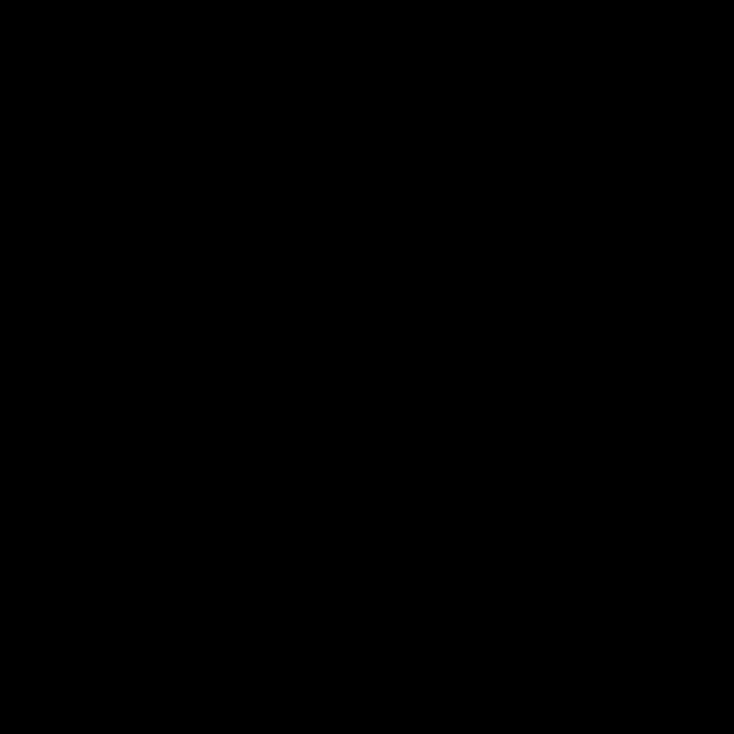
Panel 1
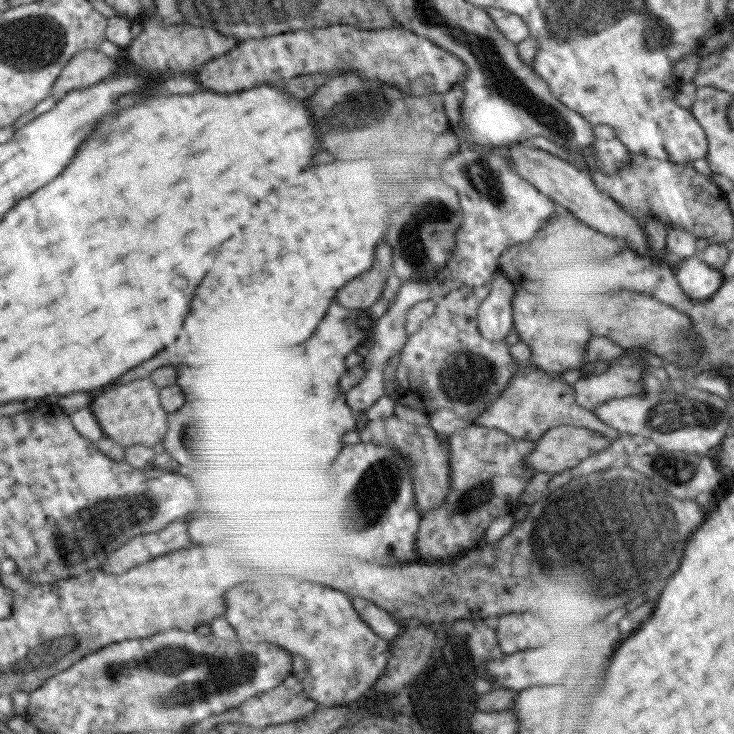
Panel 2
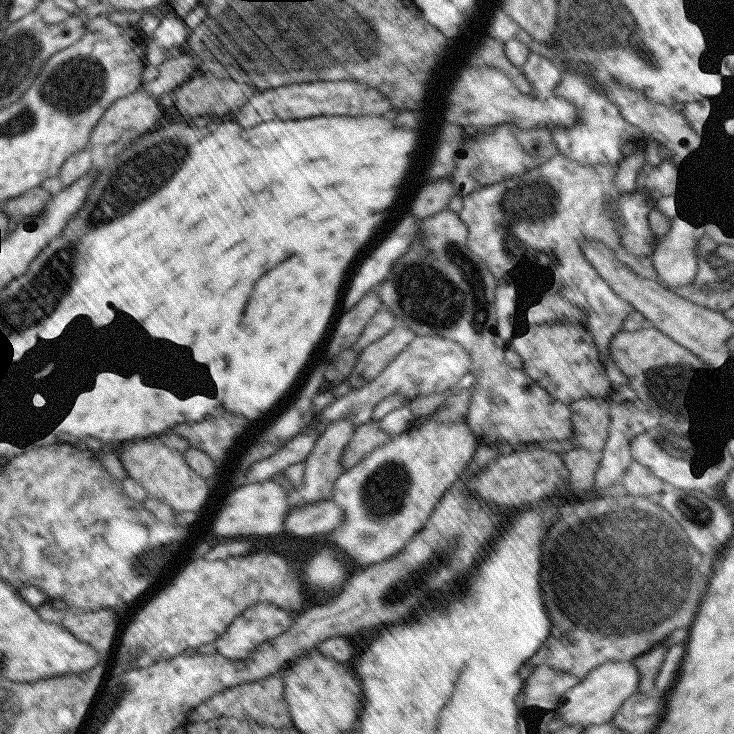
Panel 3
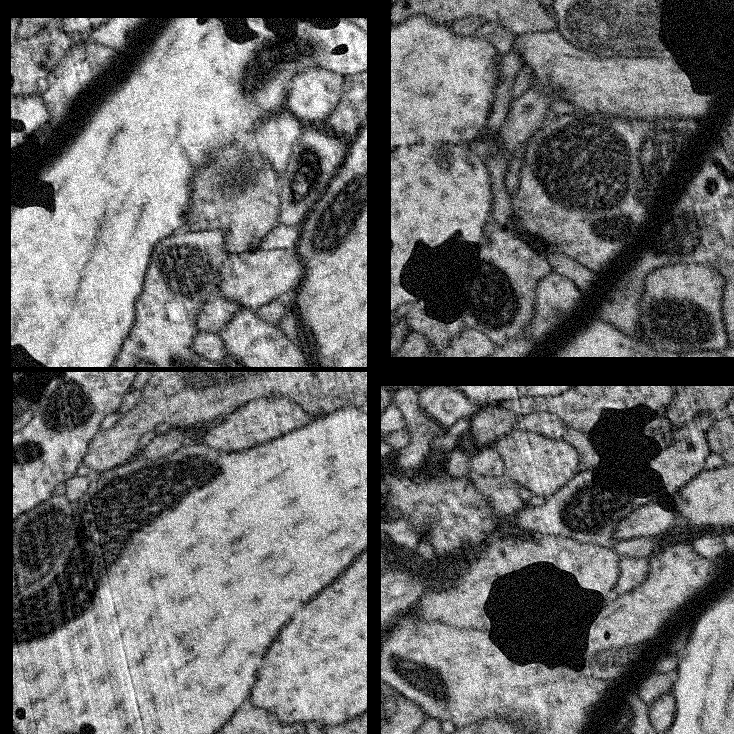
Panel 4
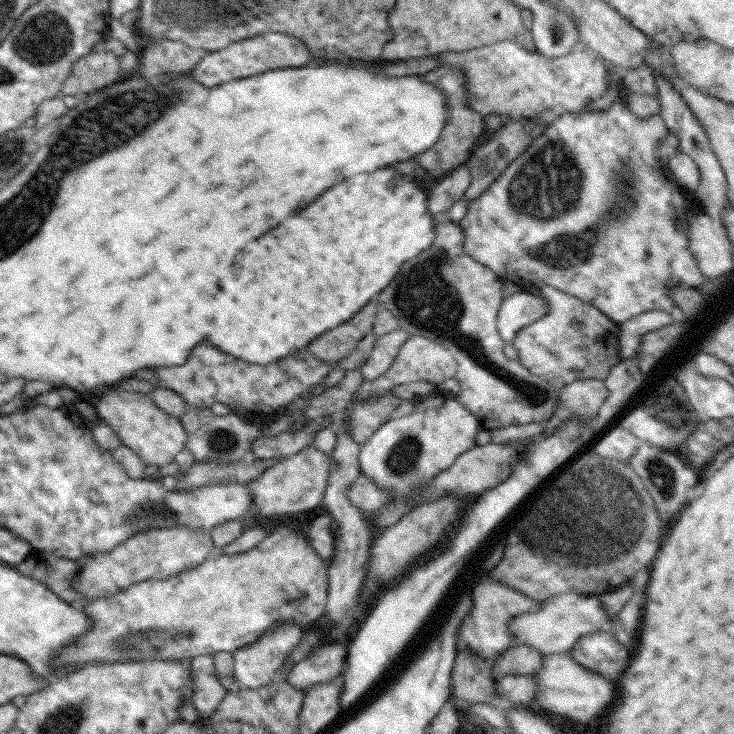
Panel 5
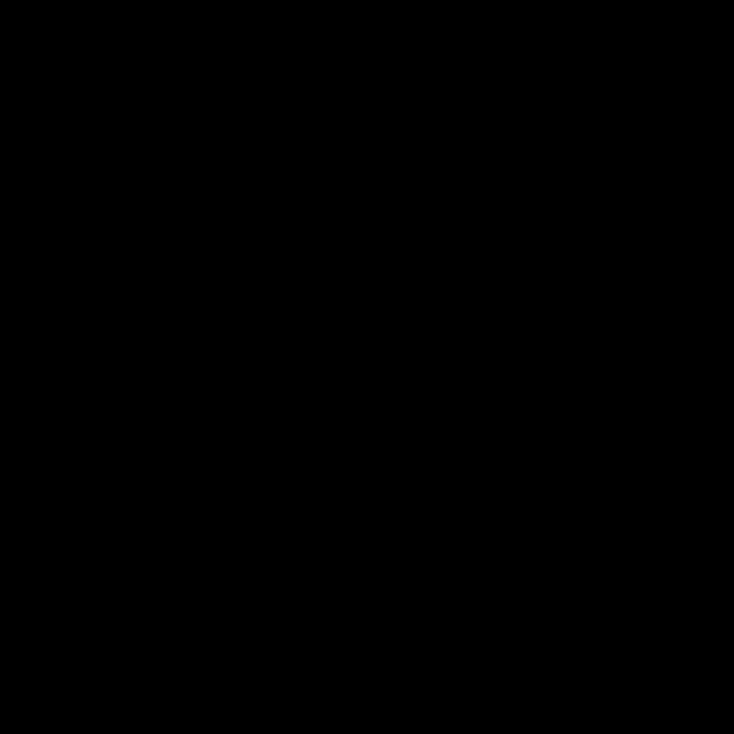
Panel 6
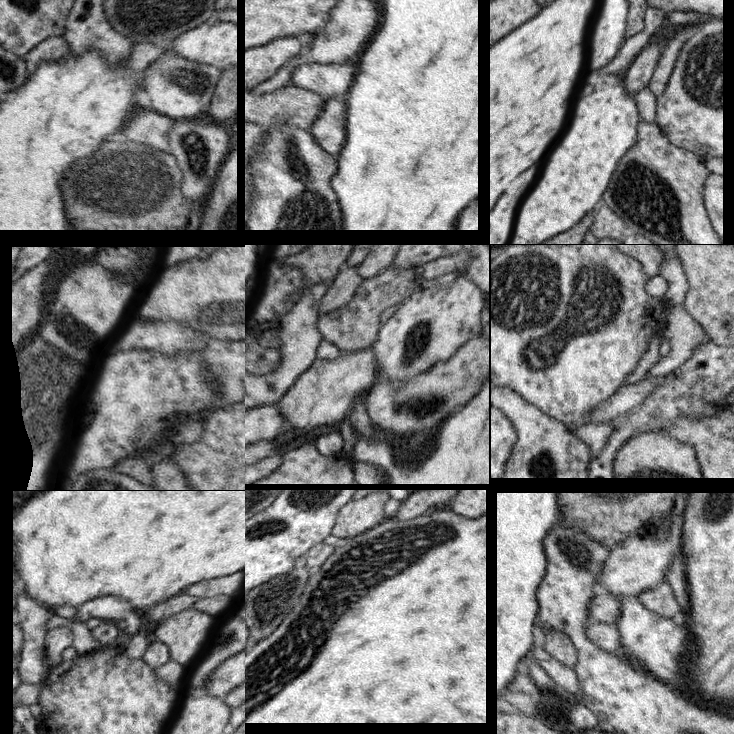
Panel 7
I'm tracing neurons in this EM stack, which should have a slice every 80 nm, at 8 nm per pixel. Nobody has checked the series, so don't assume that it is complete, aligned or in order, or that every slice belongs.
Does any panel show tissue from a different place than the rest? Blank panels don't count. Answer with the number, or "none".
none

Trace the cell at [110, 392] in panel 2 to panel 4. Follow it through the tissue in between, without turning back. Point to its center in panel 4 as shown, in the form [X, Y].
[540, 464]

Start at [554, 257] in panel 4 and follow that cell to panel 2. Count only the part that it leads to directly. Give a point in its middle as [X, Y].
[557, 340]

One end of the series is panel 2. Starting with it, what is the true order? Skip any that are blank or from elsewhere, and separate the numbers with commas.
2, 3, 5, 7, 4

